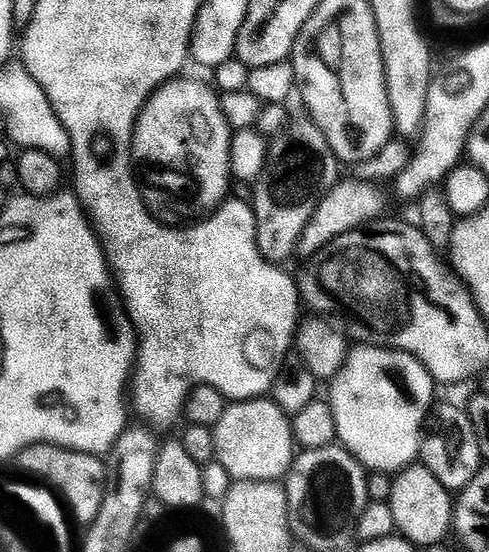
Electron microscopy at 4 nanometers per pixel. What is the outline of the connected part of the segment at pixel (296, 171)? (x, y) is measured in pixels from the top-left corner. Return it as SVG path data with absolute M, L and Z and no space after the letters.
M308 119L302 121L302 125L294 127L290 137L281 137L274 145L272 142L268 146L265 166L255 182L257 190L254 191L253 197L251 196L253 213L257 217L257 246L266 260L280 261L279 259L285 259L298 252L303 231L315 215L317 205L339 181L339 162L336 155L329 150L321 128Z

